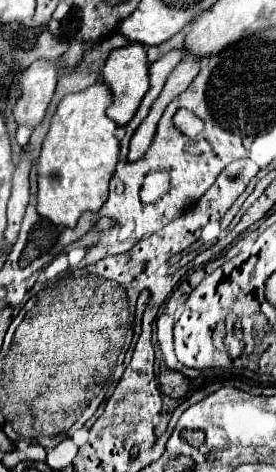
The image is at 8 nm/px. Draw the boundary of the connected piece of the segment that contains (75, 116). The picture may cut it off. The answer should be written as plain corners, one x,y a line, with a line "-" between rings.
97,82
83,92
65,96
51,120
37,162
37,212
57,226
73,228
83,212
97,212
107,200
109,180
119,158
119,140
115,138
117,124
105,114
109,104
109,88

